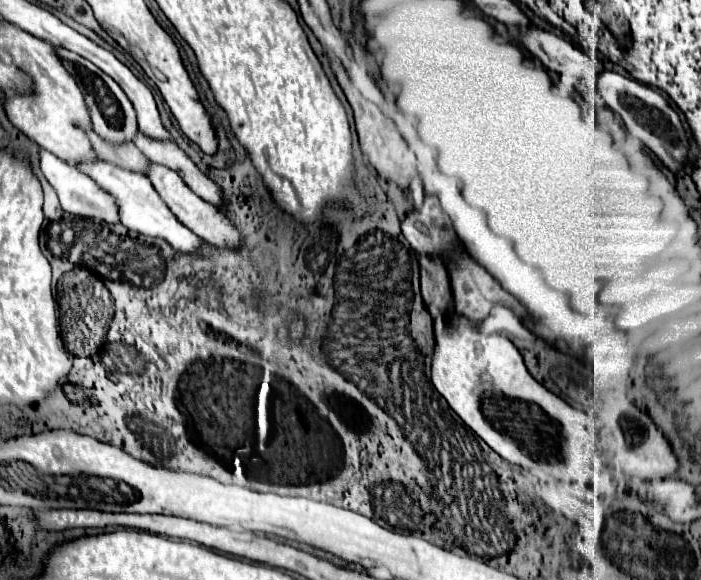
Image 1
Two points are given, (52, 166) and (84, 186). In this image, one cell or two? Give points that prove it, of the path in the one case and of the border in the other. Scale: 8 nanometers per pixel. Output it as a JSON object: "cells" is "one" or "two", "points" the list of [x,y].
{"cells":"one","points":[[68,182]]}

